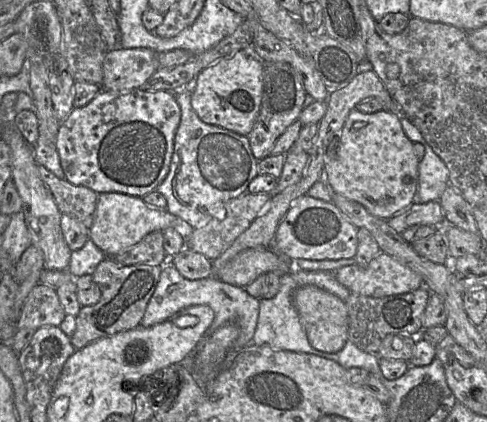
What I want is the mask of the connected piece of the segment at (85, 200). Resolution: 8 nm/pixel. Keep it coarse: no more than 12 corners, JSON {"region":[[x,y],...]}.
{"region":[[38,164],[61,214],[91,228],[98,194]]}

